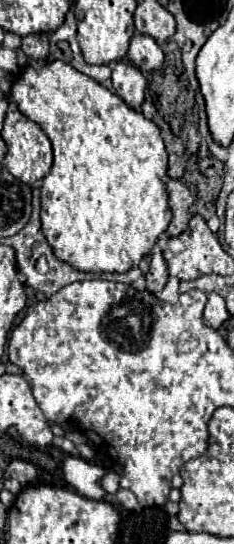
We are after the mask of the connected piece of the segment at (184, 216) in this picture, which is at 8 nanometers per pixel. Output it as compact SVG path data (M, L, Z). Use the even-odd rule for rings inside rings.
M169 179L167 181L167 193L169 193L169 207L171 207L173 219L171 219L165 235L167 237L177 237L181 231L187 229L187 223L191 219L189 207L193 203L193 195L187 189L187 185L181 183L179 179Z

